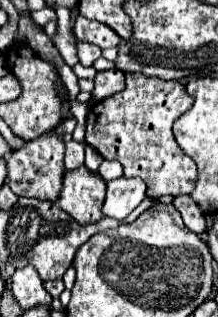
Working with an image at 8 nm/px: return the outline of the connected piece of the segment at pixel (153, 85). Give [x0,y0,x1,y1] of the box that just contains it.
[86,73,196,199]

